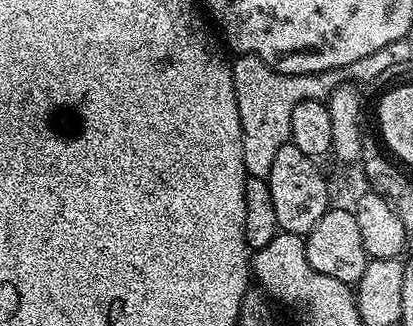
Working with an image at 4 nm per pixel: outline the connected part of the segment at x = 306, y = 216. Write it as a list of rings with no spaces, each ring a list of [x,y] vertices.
[[[284,144],[273,160],[268,178],[272,191],[272,204],[276,206],[276,223],[283,233],[309,233],[310,228],[324,215],[332,205],[332,190],[326,186],[322,173],[318,170],[319,162],[304,155],[300,147]]]

